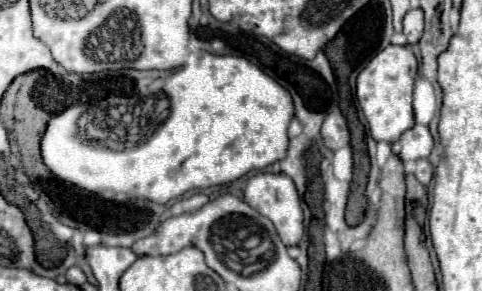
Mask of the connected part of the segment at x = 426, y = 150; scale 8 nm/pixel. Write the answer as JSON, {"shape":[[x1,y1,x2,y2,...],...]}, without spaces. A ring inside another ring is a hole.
{"shape":[[415,124,411,130,407,130,399,138,399,158,403,162,417,160,417,158,427,158,433,150,433,136,427,126]]}

